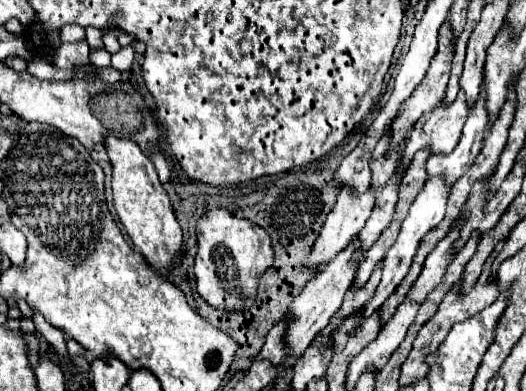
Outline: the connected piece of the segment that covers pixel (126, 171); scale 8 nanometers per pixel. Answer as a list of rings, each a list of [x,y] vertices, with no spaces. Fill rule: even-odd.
[[[106,136],[104,146],[112,162],[112,194],[116,214],[132,238],[134,246],[140,248],[148,264],[162,276],[168,274],[170,264],[176,260],[182,246],[182,228],[174,216],[168,194],[158,180],[152,160],[142,152],[134,140]]]

